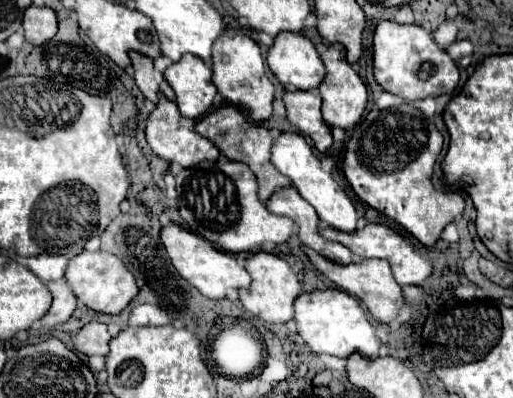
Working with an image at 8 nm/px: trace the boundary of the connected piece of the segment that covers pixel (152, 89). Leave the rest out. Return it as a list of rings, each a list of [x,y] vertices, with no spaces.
[[[130,52],[130,60],[132,60],[132,68],[134,68],[136,86],[140,88],[140,92],[152,104],[158,102],[158,92],[164,92],[168,100],[174,100],[174,90],[168,86],[164,76],[154,68],[150,58],[146,58],[146,56],[138,54],[138,52]]]

